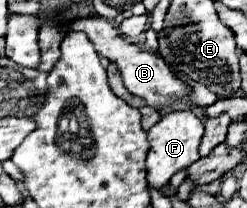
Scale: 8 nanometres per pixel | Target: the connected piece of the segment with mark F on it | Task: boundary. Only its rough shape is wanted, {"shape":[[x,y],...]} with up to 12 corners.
{"shape":[[192,111],[164,115],[150,131],[152,189],[200,159],[204,123]]}

